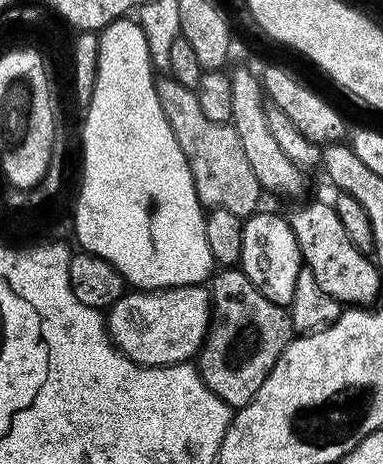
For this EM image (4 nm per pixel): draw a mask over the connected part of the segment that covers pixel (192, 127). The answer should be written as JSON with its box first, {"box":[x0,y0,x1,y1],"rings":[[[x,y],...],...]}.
{"box":[154,77,264,220],"rings":[[[159,77],[154,87],[156,96],[160,96],[160,108],[164,108],[164,116],[168,116],[168,124],[188,160],[196,196],[203,207],[211,210],[225,208],[227,212],[236,212],[236,216],[243,220],[259,213],[258,201],[264,197],[264,191],[256,180],[256,172],[252,172],[252,164],[248,164],[248,156],[244,156],[244,144],[233,125],[208,120],[200,108],[197,93],[184,88],[184,84],[174,78]]]}

